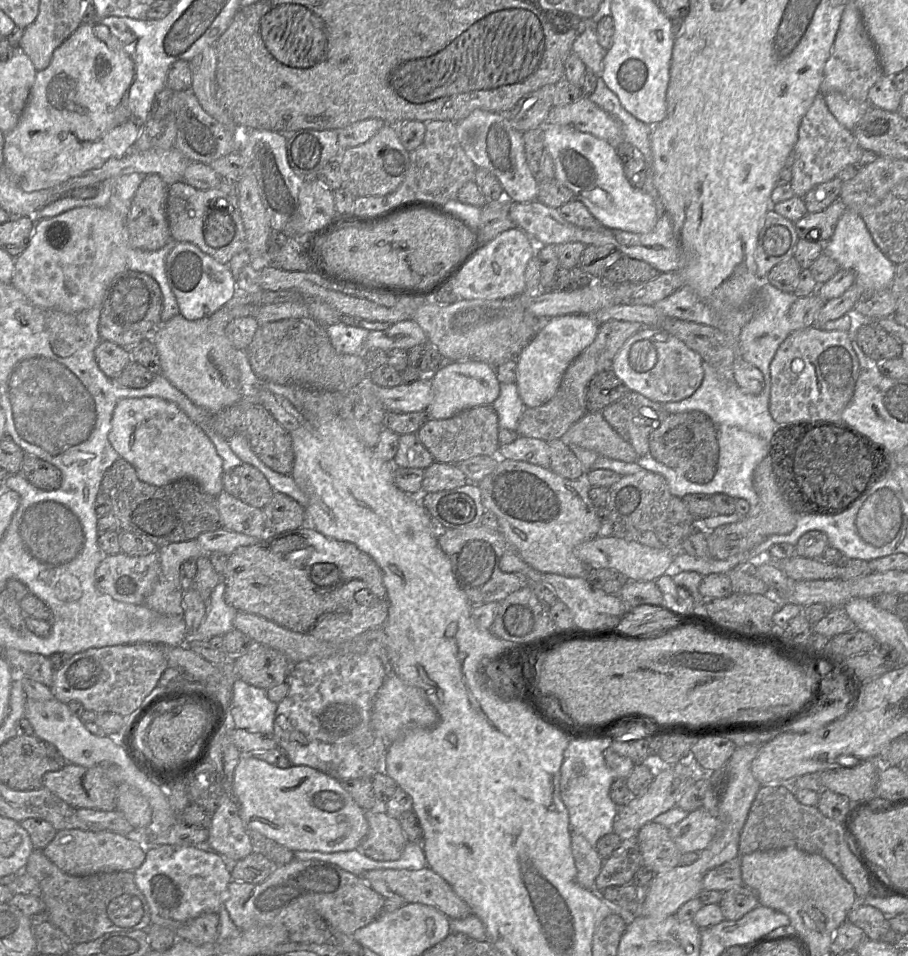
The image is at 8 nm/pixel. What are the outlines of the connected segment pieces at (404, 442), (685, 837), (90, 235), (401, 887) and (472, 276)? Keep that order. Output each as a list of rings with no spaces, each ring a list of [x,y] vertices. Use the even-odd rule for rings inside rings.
[[[416,433],[399,436],[397,453],[393,459],[395,467],[426,469],[434,458],[419,440]]]
[[[700,807],[688,813],[679,823],[669,828],[670,836],[682,853],[701,852],[717,832],[717,819]]]
[[[79,207],[74,208],[52,218],[44,218],[36,221],[32,235],[27,248],[17,257],[14,258],[14,275],[11,284],[20,291],[25,298],[33,305],[50,310],[57,310],[64,313],[77,314],[83,310],[100,306],[102,307],[106,291],[113,278],[127,269],[127,255],[131,249],[128,239],[125,222],[116,216],[113,212],[105,208],[96,207]]]
[[[430,867],[419,870],[377,869],[365,872],[363,880],[385,899],[400,897],[406,903],[421,903],[437,908],[449,919],[463,919],[472,914],[470,907],[454,892],[452,887]]]
[[[519,227],[503,231],[489,242],[481,242],[466,265],[451,281],[458,299],[494,300],[520,296],[526,291],[525,271],[535,255],[536,242]]]

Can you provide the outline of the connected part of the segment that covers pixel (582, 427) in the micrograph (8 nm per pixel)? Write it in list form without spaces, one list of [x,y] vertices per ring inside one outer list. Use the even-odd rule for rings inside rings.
[[[587,412],[560,440],[624,462],[637,462],[640,457],[633,446],[612,428],[602,412]]]

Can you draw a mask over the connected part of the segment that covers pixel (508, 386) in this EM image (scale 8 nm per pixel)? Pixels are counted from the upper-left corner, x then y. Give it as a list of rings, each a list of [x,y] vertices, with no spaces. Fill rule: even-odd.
[[[515,382],[501,383],[500,395],[492,405],[498,413],[501,429],[518,429],[521,415],[527,406],[521,399]]]

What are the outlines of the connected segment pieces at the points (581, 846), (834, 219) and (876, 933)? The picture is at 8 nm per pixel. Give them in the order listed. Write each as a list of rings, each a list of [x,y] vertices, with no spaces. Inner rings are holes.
[[[571,830],[572,855],[577,870],[577,883],[587,889],[594,890],[595,879],[598,876],[603,859],[595,847],[580,834]]]
[[[840,196],[821,212],[807,213],[794,223],[798,237],[816,241],[822,245],[834,234],[836,225],[846,210]]]
[[[859,904],[848,913],[847,920],[864,931],[870,940],[880,940],[890,929],[889,918],[878,909]]]

